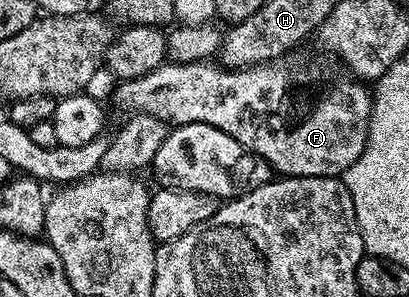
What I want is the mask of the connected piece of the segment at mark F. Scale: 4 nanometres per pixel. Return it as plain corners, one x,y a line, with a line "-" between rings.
194,61
188,65
158,65
149,75
116,84
119,86
115,89
115,101
127,111
148,113
172,126
205,123
217,127
225,131
225,135
237,139
237,143
244,145
256,158
263,160
264,157
276,169
276,174
285,177
339,177
357,161
367,145
372,94
368,86
354,76
338,73
327,65
299,65
294,69
284,63
264,63
245,69
228,69
211,64
215,63

